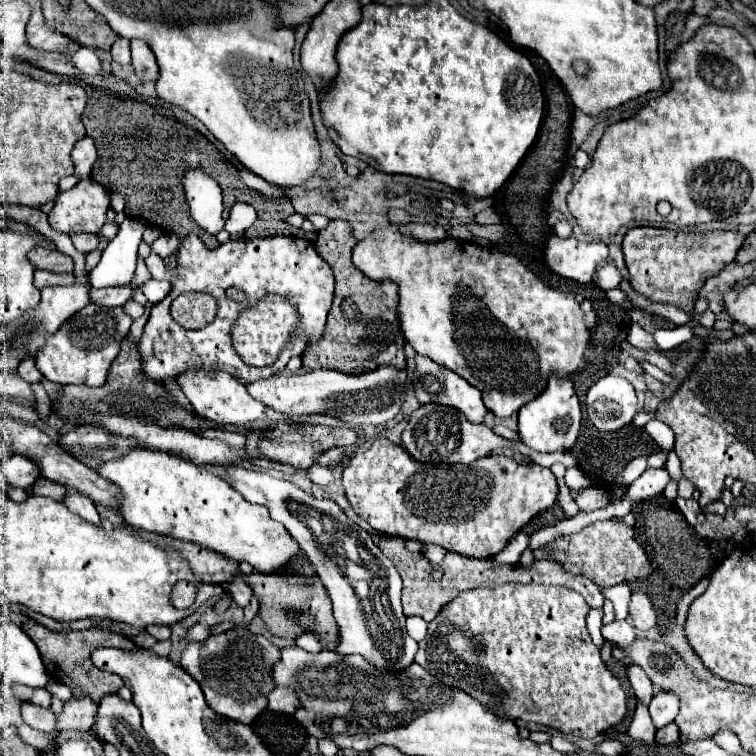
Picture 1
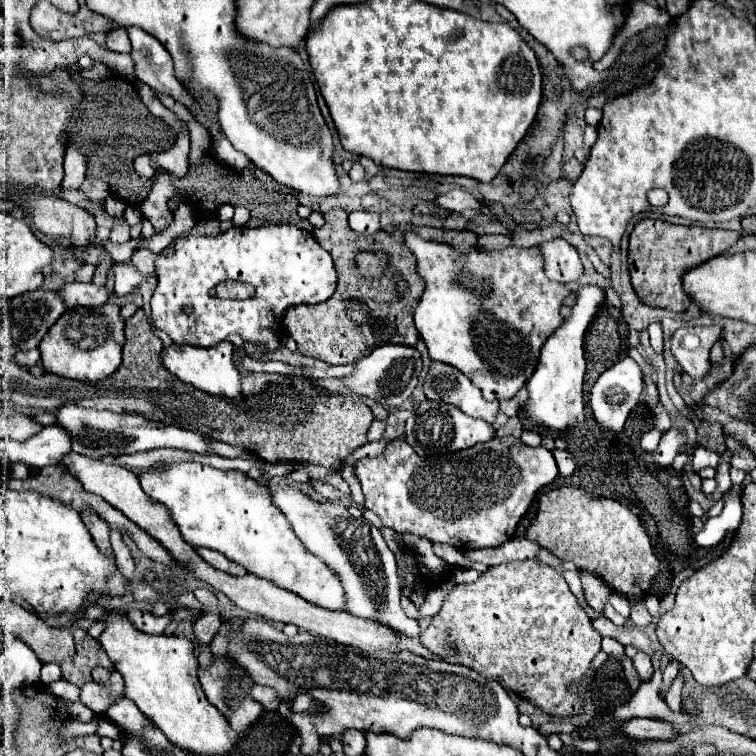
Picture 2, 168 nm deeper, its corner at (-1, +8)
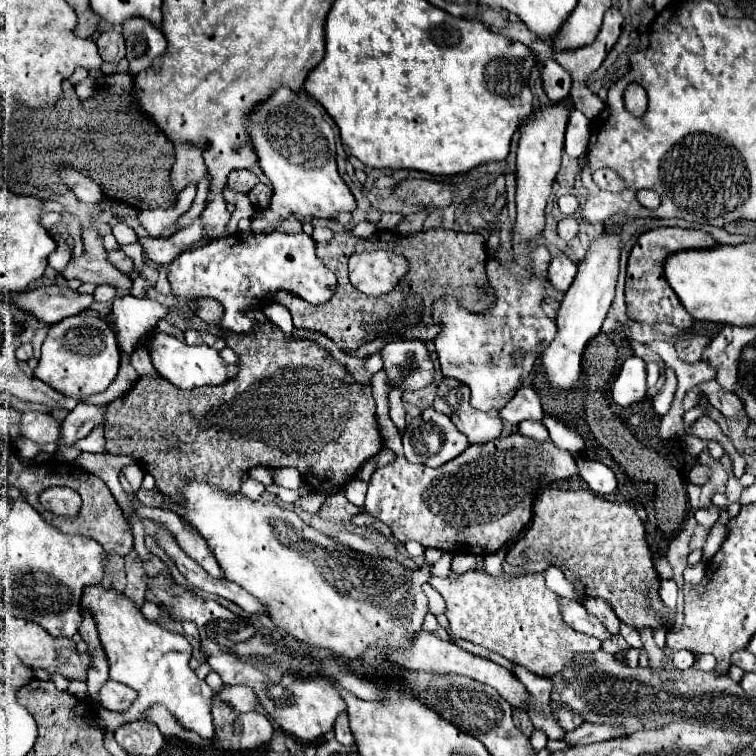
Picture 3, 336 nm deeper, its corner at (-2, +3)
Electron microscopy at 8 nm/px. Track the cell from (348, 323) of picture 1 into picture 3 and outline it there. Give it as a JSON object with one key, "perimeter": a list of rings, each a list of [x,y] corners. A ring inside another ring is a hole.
{"perimeter":[[[435,228],[413,236],[401,236],[389,230],[381,230],[379,234],[381,236],[377,238],[361,240],[349,230],[341,230],[333,234],[329,242],[317,244],[317,256],[337,276],[337,290],[329,302],[319,306],[305,304],[303,300],[297,300],[297,296],[287,296],[287,292],[277,292],[273,300],[283,304],[291,312],[295,328],[319,330],[321,334],[331,338],[345,354],[355,358],[369,358],[393,340],[433,340],[439,332],[439,326],[431,324],[431,306],[443,294],[459,298],[459,304],[471,312],[485,312],[495,302],[495,296],[489,294],[489,278],[485,272],[487,248],[481,234],[463,234],[445,228]],[[379,248],[393,250],[405,256],[409,262],[409,270],[389,294],[365,296],[351,286],[347,276],[347,260],[359,250]]]}

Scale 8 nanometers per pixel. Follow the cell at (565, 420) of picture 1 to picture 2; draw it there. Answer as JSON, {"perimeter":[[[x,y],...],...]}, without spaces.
{"perimeter":[[[580,285],[576,291],[576,303],[572,305],[572,313],[560,329],[548,337],[544,347],[540,349],[538,367],[528,379],[528,401],[526,401],[526,415],[534,425],[546,425],[556,431],[570,427],[574,423],[584,421],[584,373],[586,373],[586,359],[584,359],[584,333],[592,319],[596,317],[598,309],[604,305],[606,293],[600,285]]]}

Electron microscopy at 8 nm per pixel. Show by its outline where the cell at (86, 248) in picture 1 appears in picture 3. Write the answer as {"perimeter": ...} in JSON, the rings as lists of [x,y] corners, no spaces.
{"perimeter":[[[95,228],[83,230],[81,240],[83,240],[83,256],[71,258],[71,262],[63,270],[65,280],[77,278],[81,282],[109,284],[115,288],[131,288],[131,280],[105,260],[105,248]]]}

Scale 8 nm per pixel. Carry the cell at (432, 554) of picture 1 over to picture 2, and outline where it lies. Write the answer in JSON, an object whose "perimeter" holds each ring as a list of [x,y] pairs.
{"perimeter":[[[436,543],[436,545],[434,545],[434,553],[436,553],[440,559],[444,559],[450,567],[473,568],[479,573],[486,572],[488,568],[482,563],[468,561],[468,559],[464,557],[464,553],[462,553],[462,551],[458,551],[458,549],[456,549],[456,547],[452,547],[452,545]]]}

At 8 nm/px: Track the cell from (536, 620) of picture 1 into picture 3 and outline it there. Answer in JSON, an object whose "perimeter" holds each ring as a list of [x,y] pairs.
{"perimeter":[[[473,570],[465,572],[457,580],[433,576],[429,578],[429,584],[447,604],[445,616],[449,620],[449,638],[479,644],[505,656],[513,664],[523,666],[535,676],[555,676],[565,668],[573,668],[577,654],[601,650],[601,640],[575,632],[563,622],[559,596],[547,588],[541,572],[501,580]]]}

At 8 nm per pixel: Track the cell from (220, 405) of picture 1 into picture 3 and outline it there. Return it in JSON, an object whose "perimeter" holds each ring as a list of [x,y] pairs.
{"perimeter":[[[157,328],[153,330],[151,342],[149,342],[149,354],[151,354],[151,362],[155,366],[155,370],[169,380],[171,384],[175,384],[177,388],[197,388],[197,386],[221,386],[227,382],[227,364],[221,358],[221,354],[207,346],[207,344],[199,344],[199,346],[189,346],[173,336],[167,336],[163,332],[159,332]]]}

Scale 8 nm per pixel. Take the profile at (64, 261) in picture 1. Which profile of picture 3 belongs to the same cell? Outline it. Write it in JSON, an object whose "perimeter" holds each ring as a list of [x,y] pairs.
{"perimeter":[[[109,250],[107,252],[107,260],[117,268],[117,270],[121,270],[121,272],[129,272],[129,270],[133,270],[133,260],[131,258],[127,258],[121,250]]]}

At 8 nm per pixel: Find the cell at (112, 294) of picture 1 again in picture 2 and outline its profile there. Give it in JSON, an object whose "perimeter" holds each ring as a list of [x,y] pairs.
{"perimeter":[[[64,283],[60,289],[60,297],[68,309],[72,307],[100,307],[108,301],[110,293],[106,287],[98,287],[94,283]]]}

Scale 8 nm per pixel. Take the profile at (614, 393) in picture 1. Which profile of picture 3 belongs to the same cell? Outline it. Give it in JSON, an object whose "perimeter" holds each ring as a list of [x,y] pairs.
{"perimeter":[[[637,356],[625,360],[617,380],[611,386],[611,396],[619,406],[631,406],[645,398],[647,384],[645,384],[645,362]]]}

